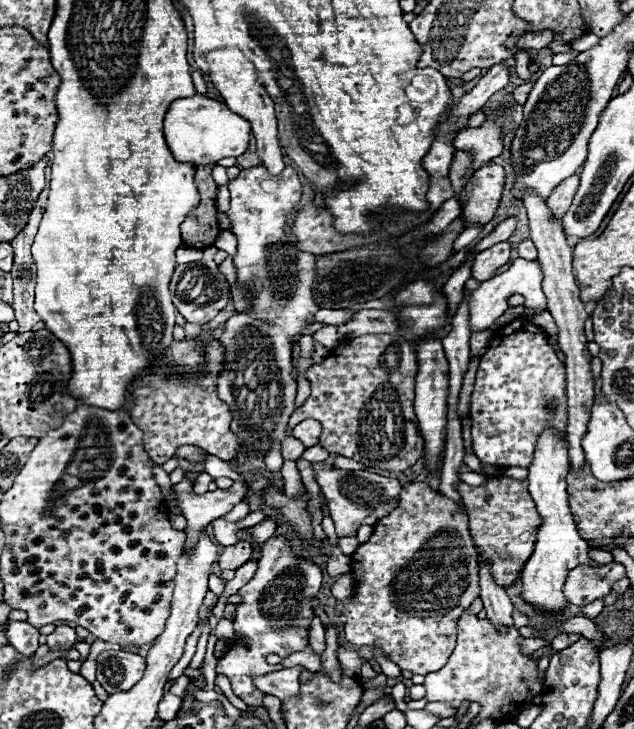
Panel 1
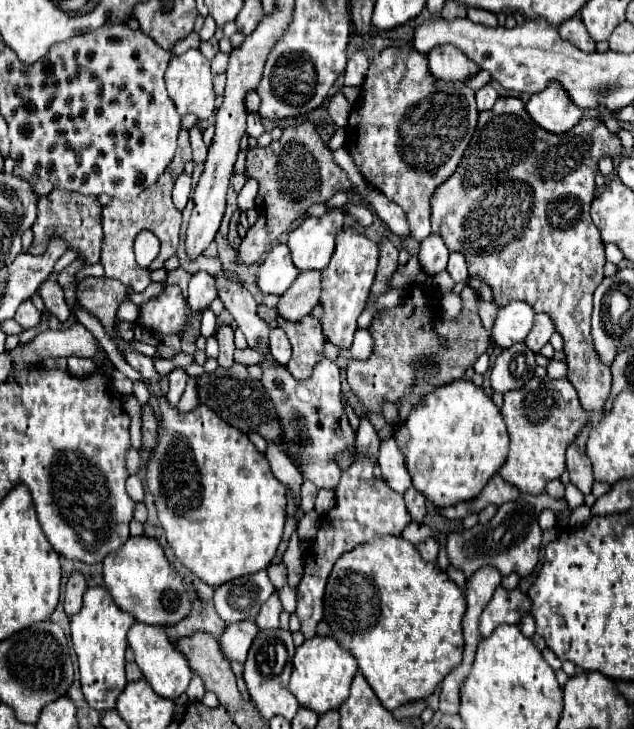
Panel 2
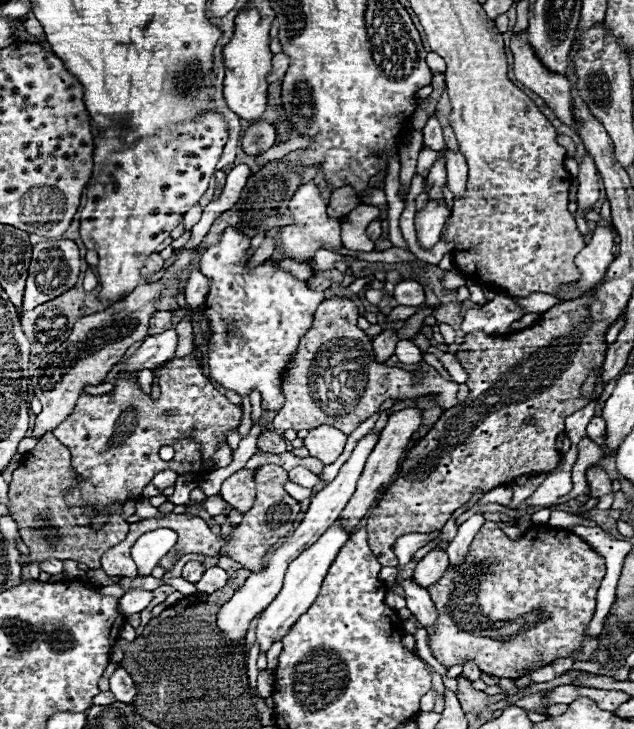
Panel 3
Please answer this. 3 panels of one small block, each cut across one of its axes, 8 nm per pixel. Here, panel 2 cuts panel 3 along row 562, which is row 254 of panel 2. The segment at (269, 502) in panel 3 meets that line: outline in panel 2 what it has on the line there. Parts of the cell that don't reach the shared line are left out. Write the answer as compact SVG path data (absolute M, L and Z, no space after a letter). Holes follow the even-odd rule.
M310 122L286 128L282 138L278 142L274 140L266 148L250 148L246 170L260 184L260 192L256 198L258 222L248 230L248 236L240 244L238 264L242 266L256 264L280 234L292 230L292 226L300 222L308 206L326 202L336 192L350 188L346 172L342 172L342 168L334 162L332 152L320 140L320 134ZM180 130L178 136L178 148L176 156L170 162L170 166L164 170L164 174L158 178L156 184L146 188L146 192L140 192L134 200L116 200L112 198L104 208L102 208L102 232L104 232L104 242L102 242L102 266L106 270L108 278L120 280L124 286L132 288L134 292L142 292L150 284L150 272L156 268L162 268L164 260L176 254L178 248L178 234L180 234L180 224L182 224L182 212L176 210L172 204L172 188L176 178L184 172L186 162L192 160L192 150L188 142L188 132ZM142 230L150 230L158 240L160 240L160 256L150 268L140 268L134 260L134 240Z

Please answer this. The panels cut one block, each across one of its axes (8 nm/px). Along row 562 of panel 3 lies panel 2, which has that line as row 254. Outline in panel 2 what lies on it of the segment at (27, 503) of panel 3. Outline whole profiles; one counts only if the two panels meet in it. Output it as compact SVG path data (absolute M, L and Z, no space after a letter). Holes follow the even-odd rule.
M54 188L50 194L40 196L40 200L38 200L38 218L32 226L36 240L30 248L30 254L42 254L48 246L48 240L54 234L58 234L72 248L76 248L78 254L84 256L86 266L98 262L100 260L100 248L102 248L100 212L102 212L102 206L100 206L96 196L86 196L86 194L80 194L80 192L66 192L62 188Z

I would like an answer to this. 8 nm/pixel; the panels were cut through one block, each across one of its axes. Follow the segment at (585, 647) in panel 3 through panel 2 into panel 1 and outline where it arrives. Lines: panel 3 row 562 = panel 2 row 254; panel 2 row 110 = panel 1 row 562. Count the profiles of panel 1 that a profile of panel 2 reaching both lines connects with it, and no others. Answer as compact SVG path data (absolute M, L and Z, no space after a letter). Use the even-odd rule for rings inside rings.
M508 476L488 478L486 484L476 488L464 482L458 484L458 494L462 496L466 512L470 516L472 540L478 546L482 560L486 560L490 566L494 582L502 584L504 588L516 584L526 560L534 552L536 534L542 526L542 518L526 486L526 480L514 480Z

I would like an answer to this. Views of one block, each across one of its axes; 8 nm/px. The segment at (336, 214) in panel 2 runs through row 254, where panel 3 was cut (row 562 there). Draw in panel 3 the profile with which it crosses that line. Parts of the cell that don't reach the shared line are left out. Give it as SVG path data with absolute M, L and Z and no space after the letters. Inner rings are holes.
M336 522L332 524L320 538L316 544L312 544L310 548L306 548L294 562L290 562L288 570L286 570L286 578L284 578L284 586L280 590L280 594L274 598L274 602L262 612L264 616L260 616L258 626L256 626L256 642L260 646L260 652L268 652L268 648L282 640L286 636L286 632L290 632L290 628L294 626L294 620L298 620L298 616L302 616L302 612L306 612L306 608L310 608L310 604L314 604L322 580L330 568L330 564L334 562L334 556L338 554L338 550L346 544L348 540L348 532L344 532L344 528Z

